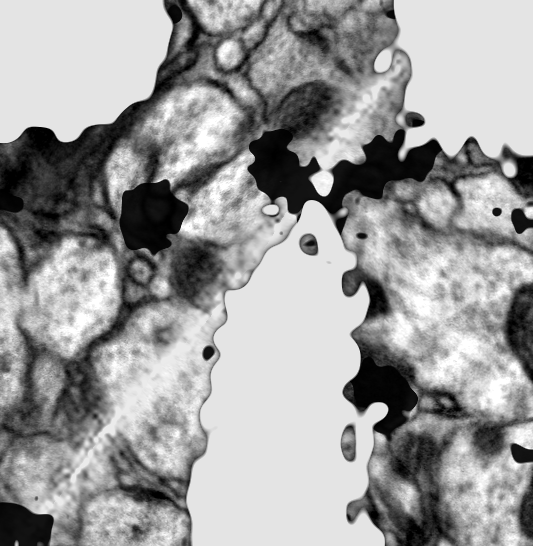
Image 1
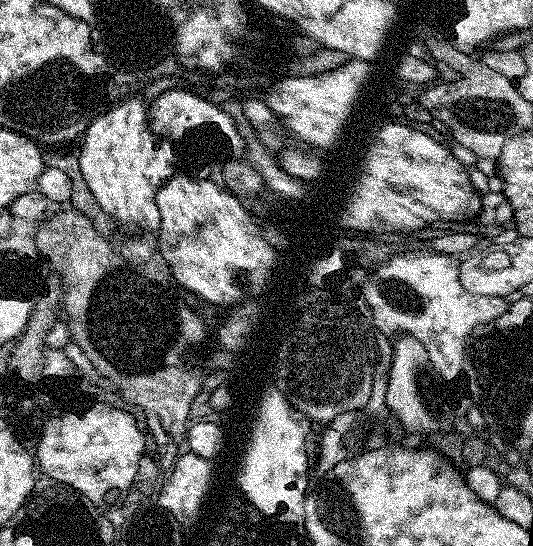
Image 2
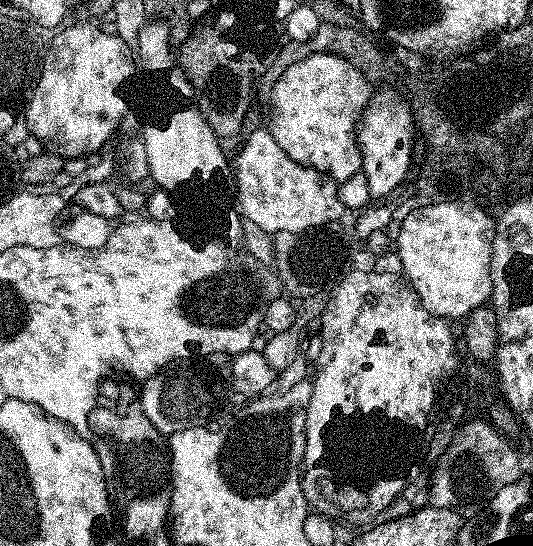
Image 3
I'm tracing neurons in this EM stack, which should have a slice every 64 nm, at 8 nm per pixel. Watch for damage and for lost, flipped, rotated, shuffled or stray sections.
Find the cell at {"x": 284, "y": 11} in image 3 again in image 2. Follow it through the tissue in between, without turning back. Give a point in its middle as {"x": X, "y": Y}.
{"x": 30, "y": 206}

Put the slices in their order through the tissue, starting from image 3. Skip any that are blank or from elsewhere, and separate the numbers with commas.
3, 1, 2

